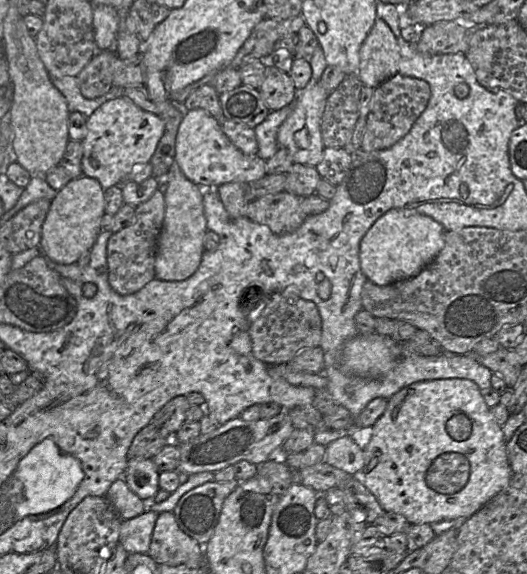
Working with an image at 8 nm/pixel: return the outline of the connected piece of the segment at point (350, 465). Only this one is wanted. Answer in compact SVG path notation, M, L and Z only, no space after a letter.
M347 434L326 446L325 462L353 475L364 466L364 450Z

